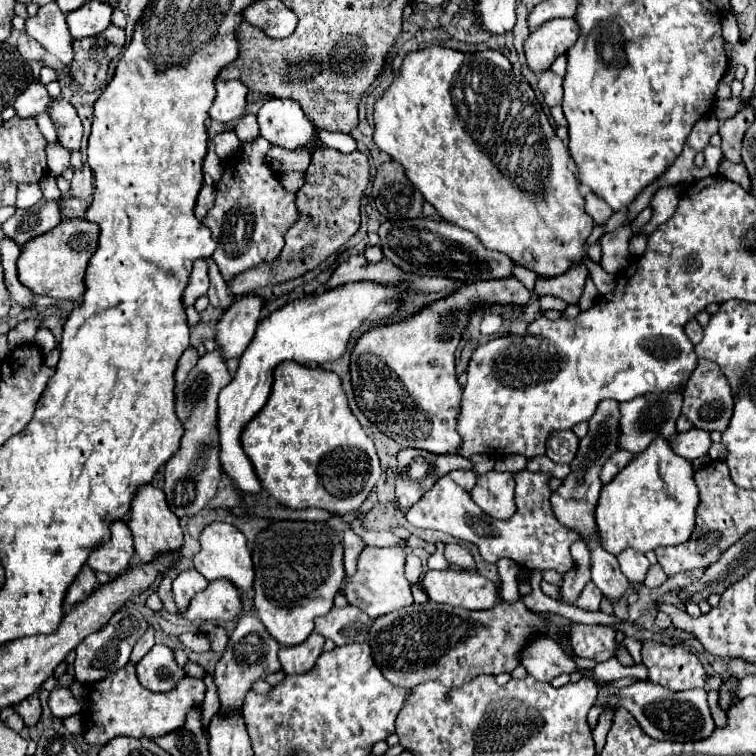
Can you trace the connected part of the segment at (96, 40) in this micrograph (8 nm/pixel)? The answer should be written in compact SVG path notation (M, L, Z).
M114 24L98 36L74 40L74 62L70 66L74 80L86 92L100 90L106 84L108 66L120 54L124 42L124 30Z

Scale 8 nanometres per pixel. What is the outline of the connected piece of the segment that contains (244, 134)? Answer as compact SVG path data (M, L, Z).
M246 114L244 118L240 118L238 126L236 126L236 136L242 144L248 144L246 140L256 140L258 136L258 122L256 122L256 116L254 114Z

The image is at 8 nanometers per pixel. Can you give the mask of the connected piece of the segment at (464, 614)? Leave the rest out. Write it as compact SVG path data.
M428 600L426 604L412 604L406 608L400 608L396 612L390 612L386 616L380 616L374 626L370 628L368 644L372 648L372 658L376 666L382 670L388 682L402 688L412 688L422 682L434 680L446 686L460 686L470 680L474 680L480 674L502 674L512 672L520 664L520 652L538 636L548 636L546 628L548 620L528 610L522 600L516 604L502 604L498 602L490 610L466 610L466 608L452 608L448 604L436 604Z

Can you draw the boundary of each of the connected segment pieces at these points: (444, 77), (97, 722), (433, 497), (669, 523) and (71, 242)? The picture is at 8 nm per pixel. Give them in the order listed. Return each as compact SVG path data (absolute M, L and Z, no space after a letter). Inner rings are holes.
M430 46L430 48L424 48L424 50L416 50L416 52L408 52L400 70L396 72L392 84L384 90L384 94L378 98L378 102L374 104L374 142L376 146L386 152L392 160L396 160L398 164L404 166L406 170L406 176L408 180L412 180L412 184L424 194L424 198L438 210L438 214L464 228L464 230L470 230L474 232L482 244L490 250L498 250L498 252L506 252L508 256L512 256L512 260L516 260L516 264L536 272L538 276L546 276L546 278L552 278L552 276L560 276L564 272L568 272L572 266L578 266L578 264L584 264L590 275L592 276L595 284L603 283L603 295L604 296L616 287L617 276L612 274L606 274L599 263L592 262L588 252L586 252L586 240L588 236L592 234L594 230L594 220L586 214L584 210L584 198L582 194L578 192L578 180L576 176L568 170L568 162L570 162L570 152L568 148L560 142L560 138L556 136L554 128L550 126L540 102L536 100L534 96L534 90L530 88L530 84L522 78L522 76L516 76L514 74L514 68L512 64L508 62L508 58L498 52L498 50L482 50L482 52L472 52L472 54L466 54L466 52L458 52L458 50L450 50L450 48L442 48L442 46ZM456 80L472 80L472 136L466 132L466 126L458 114L458 108L456 108L456 100L454 100L454 94L452 94L452 88L454 88L454 82Z
M126 664L120 672L114 672L112 676L106 676L104 680L96 684L86 686L86 690L90 694L92 712L84 714L86 718L84 738L90 744L98 744L98 746L108 744L108 740L116 736L158 738L168 732L174 732L176 728L184 726L186 714L196 704L202 704L204 694L206 694L204 682L190 676L184 676L184 680L180 680L180 684L172 688L172 692L164 692L164 694L148 692L144 686L140 686L136 678L136 668L132 664Z
M516 472L516 512L508 520L494 520L492 516L480 512L466 490L444 476L434 484L432 490L422 494L422 498L406 512L406 518L416 528L440 530L458 540L472 542L486 562L496 564L500 558L508 558L526 570L556 570L566 574L574 568L570 546L582 540L582 536L576 530L560 524L554 516L550 506L550 478L552 476L544 472Z
M652 440L644 452L602 488L596 504L596 526L602 548L618 556L626 548L646 554L660 546L686 542L694 530L694 512L698 506L698 488L692 474L692 464L676 456L668 440Z
M80 218L62 220L60 226L52 228L52 232L36 236L36 240L24 244L24 252L18 258L20 282L34 294L50 296L56 300L80 300L86 292L84 274L90 258L98 248L98 236L100 228L94 222Z

